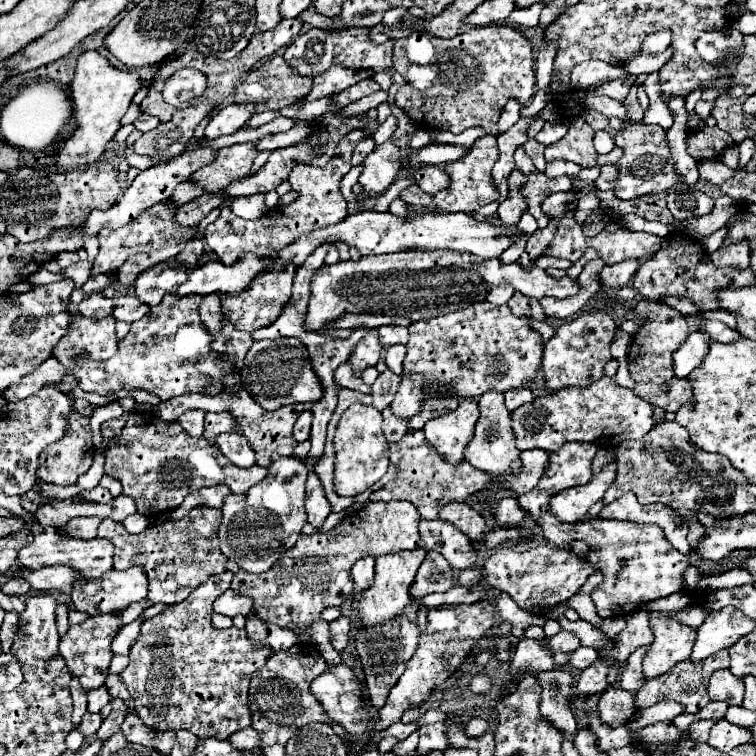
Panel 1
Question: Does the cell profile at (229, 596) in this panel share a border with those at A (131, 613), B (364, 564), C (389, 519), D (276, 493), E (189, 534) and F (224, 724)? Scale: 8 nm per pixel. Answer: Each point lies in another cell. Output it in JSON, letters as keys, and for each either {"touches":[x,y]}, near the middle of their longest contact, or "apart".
{"A":"apart","B":"apart","C":{"touches":[245,596]},"D":"apart","E":"apart","F":{"touches":[217,597]}}

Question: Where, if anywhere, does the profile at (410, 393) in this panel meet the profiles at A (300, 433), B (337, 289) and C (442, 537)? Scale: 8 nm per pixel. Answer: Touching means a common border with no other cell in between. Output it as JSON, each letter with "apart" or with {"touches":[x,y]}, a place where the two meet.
{"A":"apart","B":"apart","C":"apart"}

